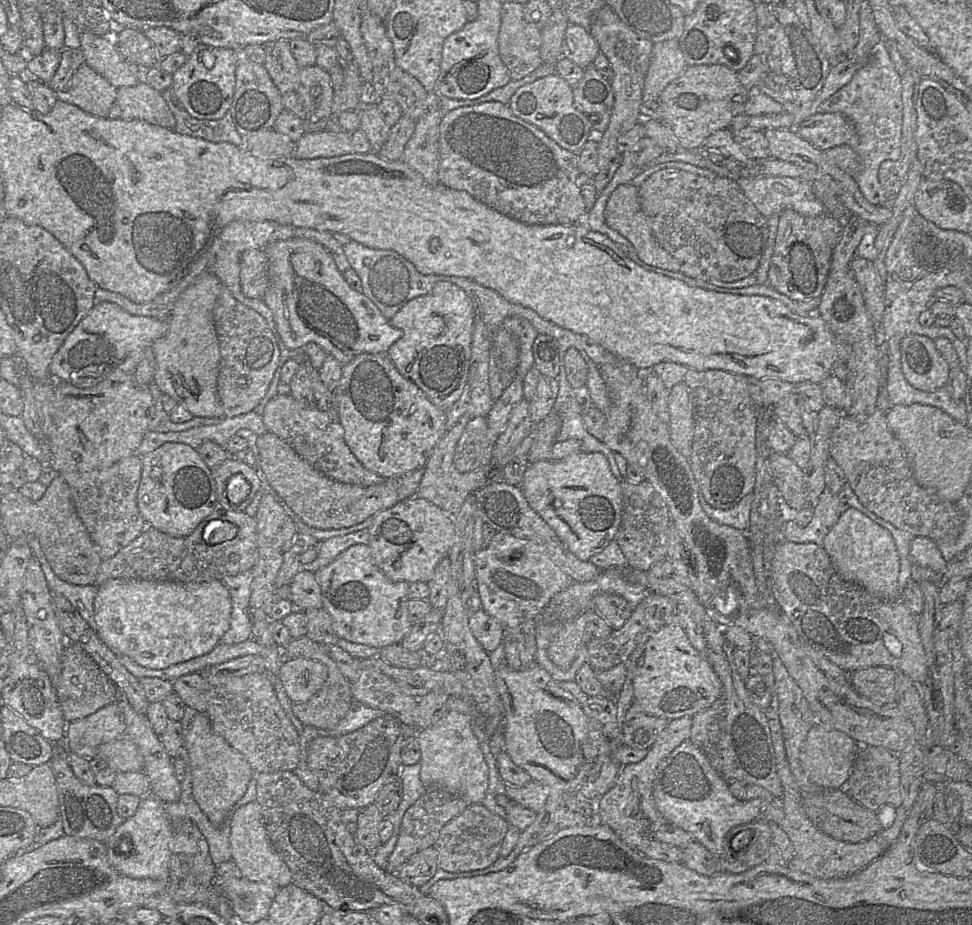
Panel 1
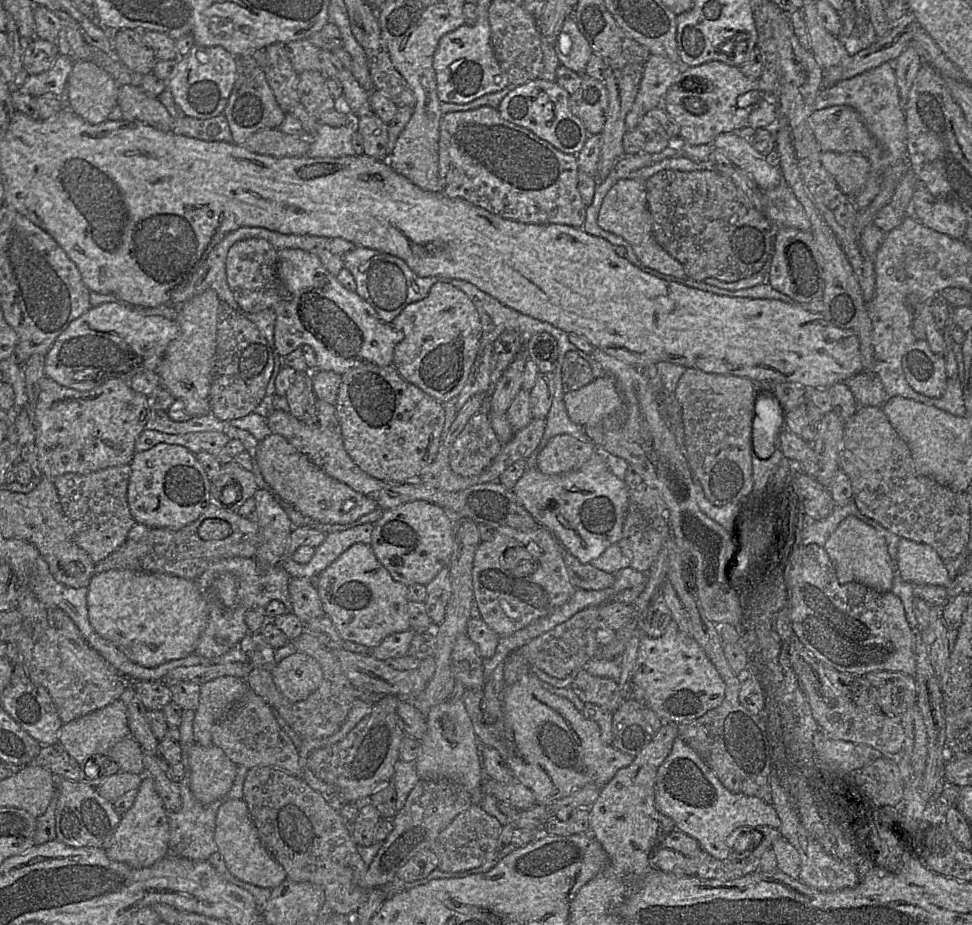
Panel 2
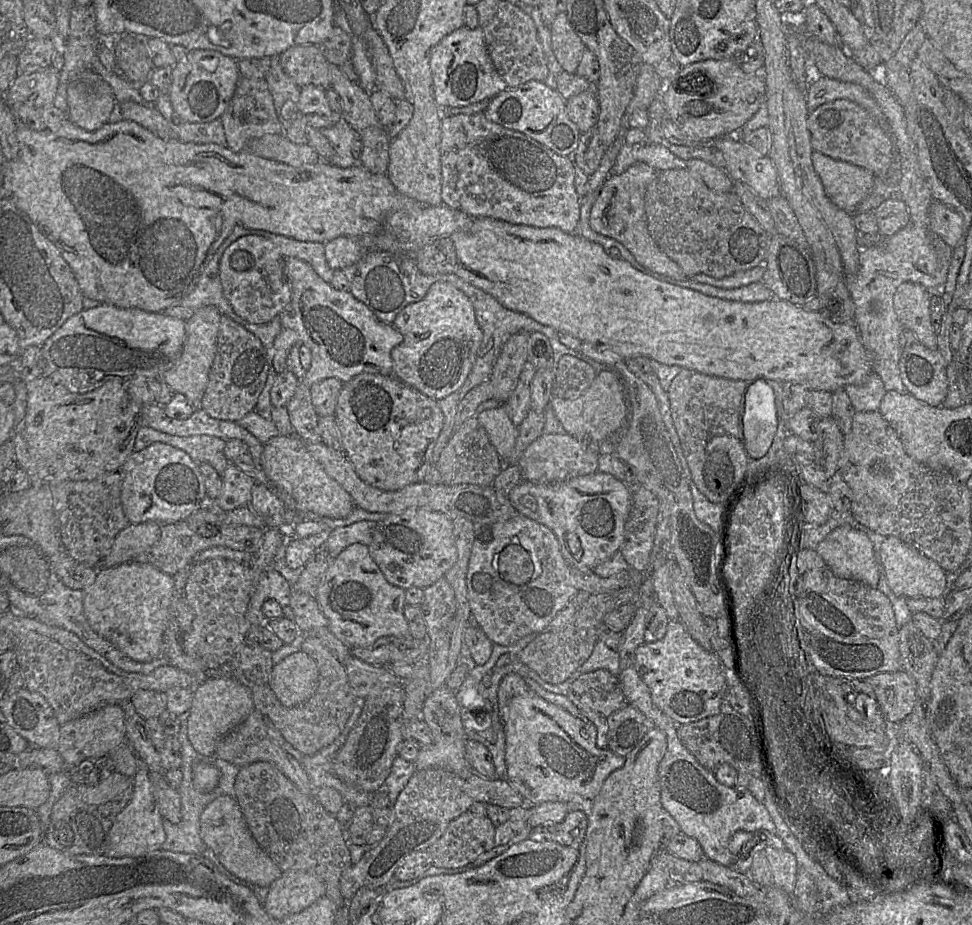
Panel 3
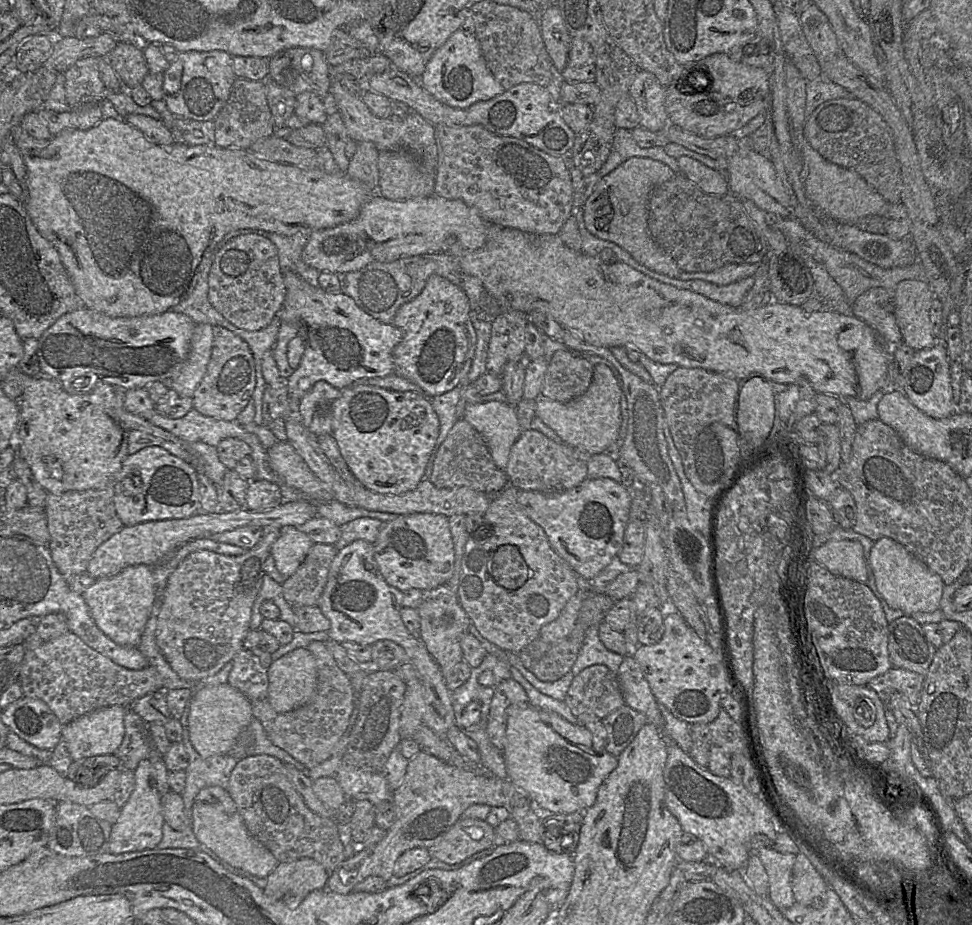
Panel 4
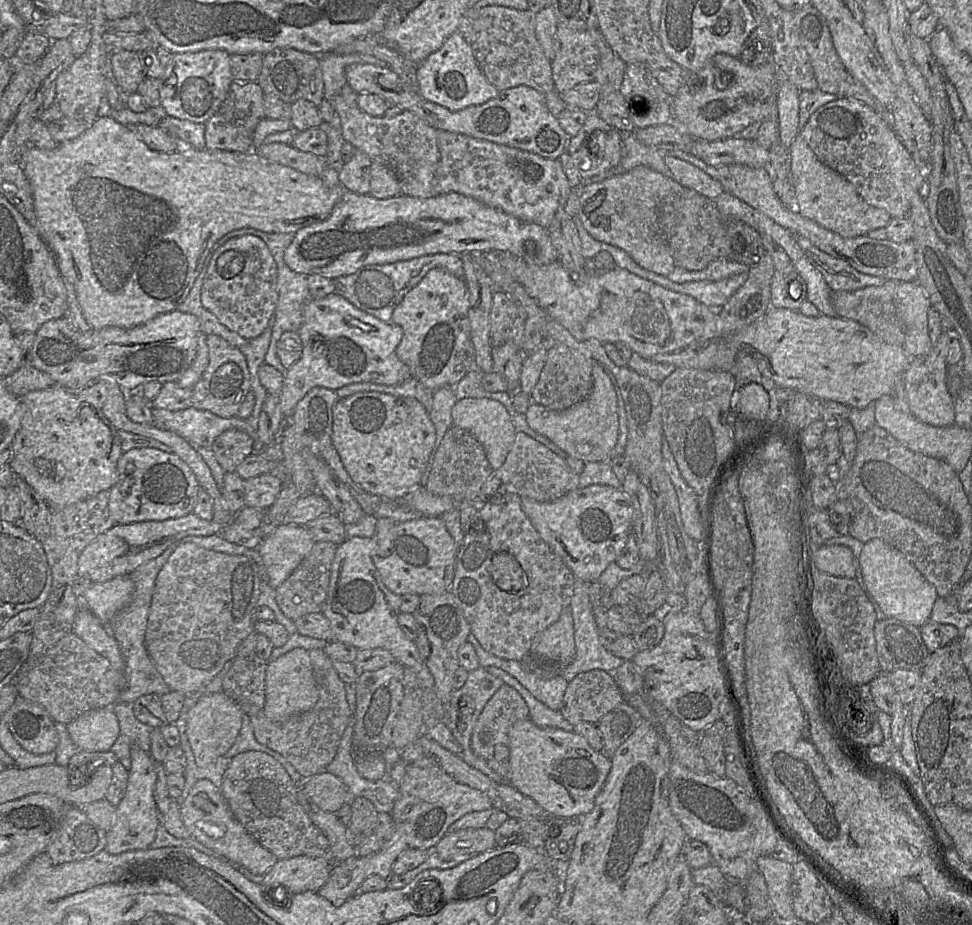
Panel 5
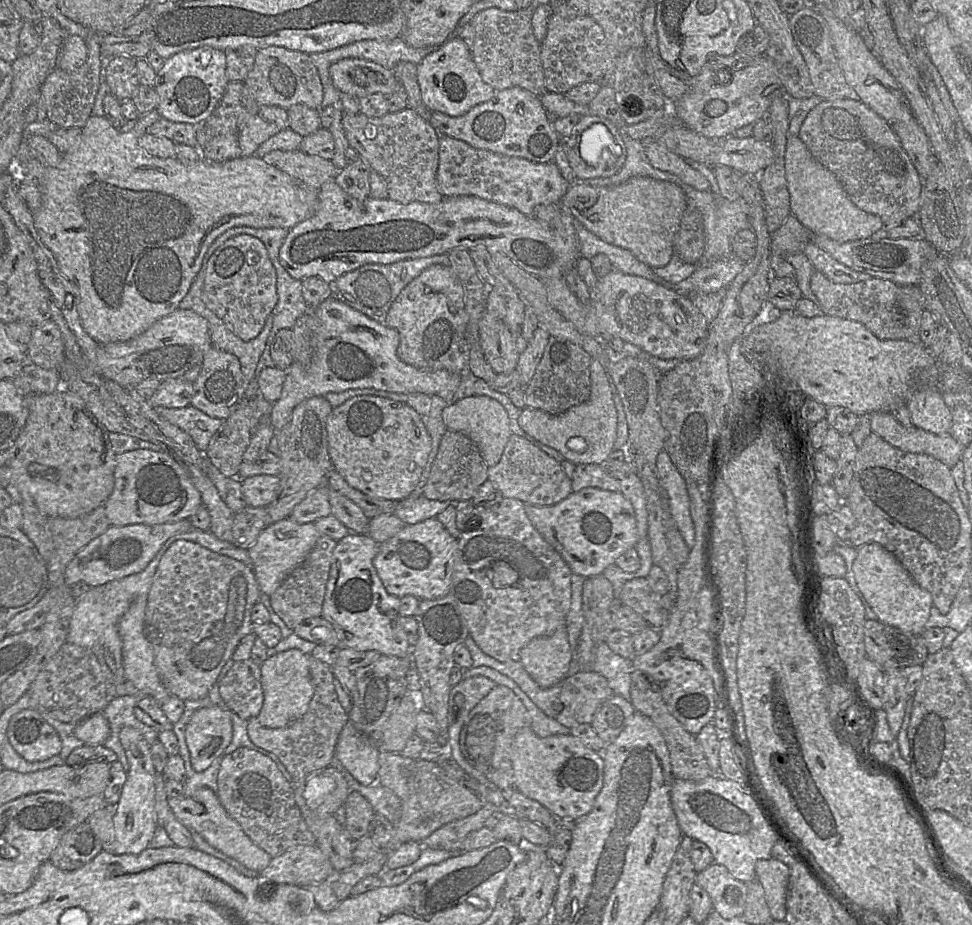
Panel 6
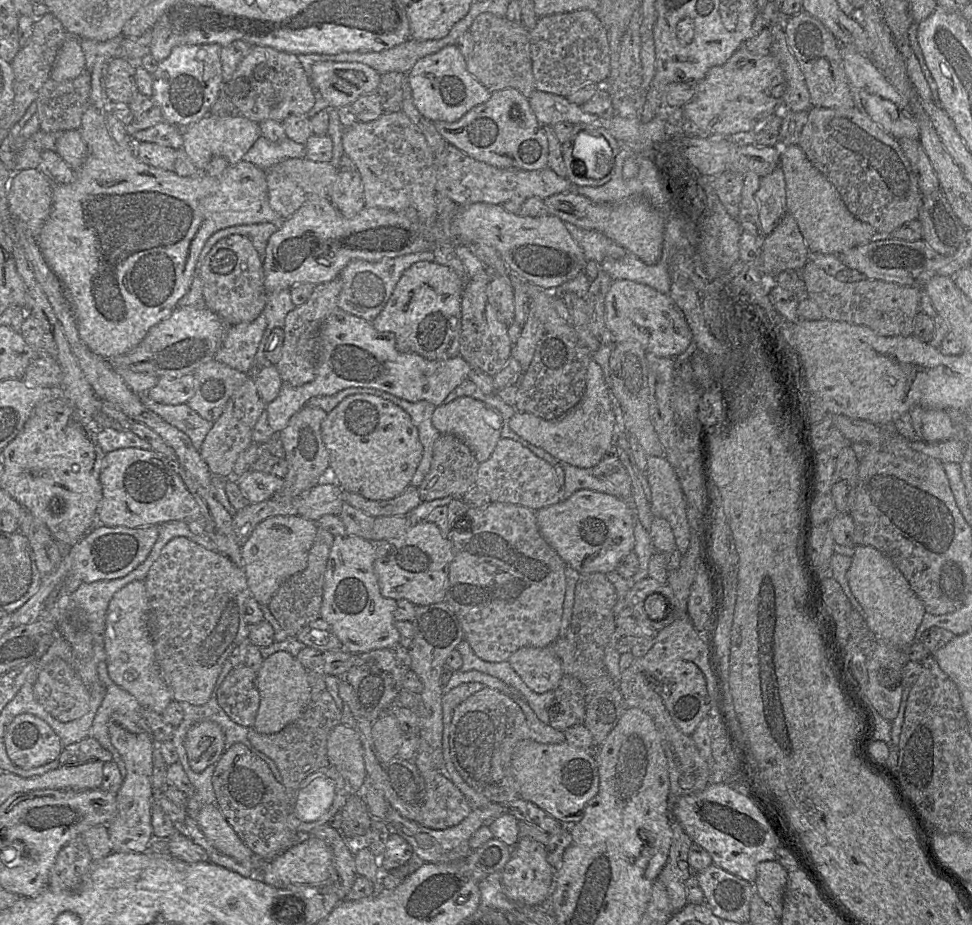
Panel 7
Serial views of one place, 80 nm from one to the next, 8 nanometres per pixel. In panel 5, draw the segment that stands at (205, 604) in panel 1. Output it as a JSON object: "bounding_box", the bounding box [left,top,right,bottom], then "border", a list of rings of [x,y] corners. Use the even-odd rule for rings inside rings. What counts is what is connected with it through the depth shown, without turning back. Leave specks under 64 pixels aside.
{"bounding_box":[82,575,134,625],"border":[[[123,575],[106,582],[91,584],[82,600],[102,625],[109,625],[114,616],[128,604],[133,591],[134,582],[129,575]]]}

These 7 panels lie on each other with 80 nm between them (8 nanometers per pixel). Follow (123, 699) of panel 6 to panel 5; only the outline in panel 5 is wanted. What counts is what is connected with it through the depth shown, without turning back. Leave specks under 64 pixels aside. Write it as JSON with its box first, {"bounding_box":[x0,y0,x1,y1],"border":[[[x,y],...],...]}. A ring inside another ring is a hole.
{"bounding_box":[110,701,153,770],"border":[[[117,701],[112,709],[118,719],[119,735],[112,745],[110,751],[116,756],[118,761],[130,770],[130,748],[137,745],[143,751],[150,751],[150,735],[153,727],[140,722],[134,715],[133,703],[123,703]]]}

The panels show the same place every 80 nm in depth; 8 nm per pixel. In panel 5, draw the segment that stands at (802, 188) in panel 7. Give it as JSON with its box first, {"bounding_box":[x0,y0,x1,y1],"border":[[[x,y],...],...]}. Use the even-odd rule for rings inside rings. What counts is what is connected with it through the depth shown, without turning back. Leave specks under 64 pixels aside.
{"bounding_box":[790,133,889,238],"border":[[[799,133],[791,143],[790,159],[791,183],[797,200],[797,211],[803,217],[848,238],[867,235],[869,231],[885,228],[889,224],[889,213],[869,205],[851,182],[817,158]]]}

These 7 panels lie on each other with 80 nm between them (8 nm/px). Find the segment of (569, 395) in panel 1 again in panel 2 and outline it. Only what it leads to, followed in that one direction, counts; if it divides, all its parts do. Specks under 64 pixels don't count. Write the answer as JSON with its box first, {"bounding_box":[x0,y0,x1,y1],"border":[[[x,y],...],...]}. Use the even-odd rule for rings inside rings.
{"bounding_box":[537,364,591,451],"border":[[[562,364],[556,365],[554,374],[554,395],[551,407],[545,417],[545,428],[537,451],[542,449],[554,436],[561,434],[571,435],[583,442],[591,442],[585,428],[572,422],[567,414],[563,401],[564,390],[562,386]]]}

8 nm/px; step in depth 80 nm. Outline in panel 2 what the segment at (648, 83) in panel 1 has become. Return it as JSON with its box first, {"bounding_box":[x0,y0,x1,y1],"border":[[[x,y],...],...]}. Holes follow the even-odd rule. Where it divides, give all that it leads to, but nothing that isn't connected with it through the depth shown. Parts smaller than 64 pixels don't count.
{"bounding_box":[625,56,682,131],"border":[[[649,56],[633,106],[625,118],[627,131],[637,128],[648,111],[662,107],[663,98],[670,86],[679,83],[682,67],[681,63],[672,62],[663,56]]]}

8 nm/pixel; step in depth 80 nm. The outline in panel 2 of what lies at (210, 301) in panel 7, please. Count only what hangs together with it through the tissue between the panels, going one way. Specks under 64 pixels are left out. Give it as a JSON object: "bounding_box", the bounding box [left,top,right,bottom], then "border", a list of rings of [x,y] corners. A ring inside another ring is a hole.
{"bounding_box":[226,238,285,314],"border":[[[252,238],[235,243],[226,258],[228,286],[240,311],[254,314],[274,306],[285,298],[285,289],[278,274],[278,251],[266,240]]]}

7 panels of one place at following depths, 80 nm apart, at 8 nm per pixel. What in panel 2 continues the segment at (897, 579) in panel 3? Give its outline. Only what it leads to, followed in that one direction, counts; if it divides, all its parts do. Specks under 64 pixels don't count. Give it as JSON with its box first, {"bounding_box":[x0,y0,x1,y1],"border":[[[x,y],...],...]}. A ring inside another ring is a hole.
{"bounding_box":[895,538,950,587],"border":[[[901,538],[895,564],[897,574],[914,585],[947,587],[950,584],[945,561],[928,544]]]}

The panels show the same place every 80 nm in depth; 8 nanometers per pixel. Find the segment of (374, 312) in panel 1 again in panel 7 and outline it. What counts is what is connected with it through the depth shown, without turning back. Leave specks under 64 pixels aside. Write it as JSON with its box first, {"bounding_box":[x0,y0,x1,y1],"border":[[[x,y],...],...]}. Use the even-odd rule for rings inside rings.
{"bounding_box":[266,307,471,433],"border":[[[337,307],[323,322],[319,333],[319,355],[315,377],[299,386],[283,383],[278,396],[266,404],[267,420],[274,433],[280,433],[289,419],[314,397],[331,396],[348,388],[370,388],[391,394],[408,402],[427,401],[436,407],[444,405],[447,396],[469,380],[471,367],[461,357],[445,360],[428,360],[415,353],[402,353],[396,349],[394,334],[378,332],[371,322],[349,314]]]}

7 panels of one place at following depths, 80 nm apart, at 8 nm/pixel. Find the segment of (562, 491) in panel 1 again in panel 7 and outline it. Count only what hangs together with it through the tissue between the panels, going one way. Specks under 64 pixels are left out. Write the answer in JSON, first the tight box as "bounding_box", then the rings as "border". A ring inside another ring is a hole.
{"bounding_box":[536,489,635,574],"border":[[[582,489],[566,500],[538,510],[536,516],[544,540],[579,574],[614,571],[621,559],[633,552],[635,538],[631,508],[618,497]]]}

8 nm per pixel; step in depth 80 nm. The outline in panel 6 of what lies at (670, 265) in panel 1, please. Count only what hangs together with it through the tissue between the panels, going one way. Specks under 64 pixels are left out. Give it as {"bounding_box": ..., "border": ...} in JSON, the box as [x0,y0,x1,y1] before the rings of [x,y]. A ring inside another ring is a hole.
{"bounding_box":[560,176,687,268],"border":[[[645,176],[632,177],[620,185],[610,187],[572,183],[560,205],[566,206],[575,219],[601,240],[628,250],[638,261],[651,268],[663,267],[669,263],[673,255],[673,236],[687,206],[686,194],[680,185]]]}

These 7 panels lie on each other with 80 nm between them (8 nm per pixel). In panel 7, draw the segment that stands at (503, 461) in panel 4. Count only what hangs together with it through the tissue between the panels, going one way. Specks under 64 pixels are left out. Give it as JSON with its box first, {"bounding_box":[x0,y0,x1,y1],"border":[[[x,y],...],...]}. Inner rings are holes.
{"bounding_box":[432,397,501,463],"border":[[[470,397],[458,398],[450,404],[436,407],[432,423],[441,434],[451,434],[462,439],[479,463],[489,459],[501,439],[501,417],[482,402]]]}

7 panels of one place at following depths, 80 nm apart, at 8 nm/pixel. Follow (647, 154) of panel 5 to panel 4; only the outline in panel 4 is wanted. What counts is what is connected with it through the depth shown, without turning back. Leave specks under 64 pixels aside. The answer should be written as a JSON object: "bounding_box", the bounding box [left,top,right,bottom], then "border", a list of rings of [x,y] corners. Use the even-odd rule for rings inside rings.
{"bounding_box":[601,129,678,176],"border":[[[616,129],[612,147],[608,158],[601,168],[606,176],[632,157],[648,158],[668,166],[674,173],[678,173],[677,159],[668,156],[664,147],[642,148],[634,140],[631,132],[626,129]]]}

